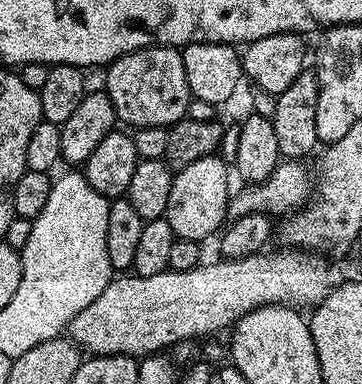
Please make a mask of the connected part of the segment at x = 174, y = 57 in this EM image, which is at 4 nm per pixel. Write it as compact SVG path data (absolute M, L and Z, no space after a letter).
M154 45L148 49L136 49L134 53L125 53L119 59L110 61L105 73L103 92L109 96L117 112L118 122L126 121L133 129L159 127L164 129L183 120L191 100L187 71L183 71L183 59L176 48L167 45Z

